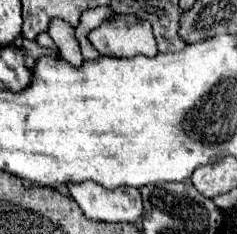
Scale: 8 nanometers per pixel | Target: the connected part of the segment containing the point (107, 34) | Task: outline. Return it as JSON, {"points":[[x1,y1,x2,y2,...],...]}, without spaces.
{"points":[[116,16,104,22,98,30,90,34,90,40,100,50,100,54,110,54,116,58,158,54,152,24,136,16]]}

